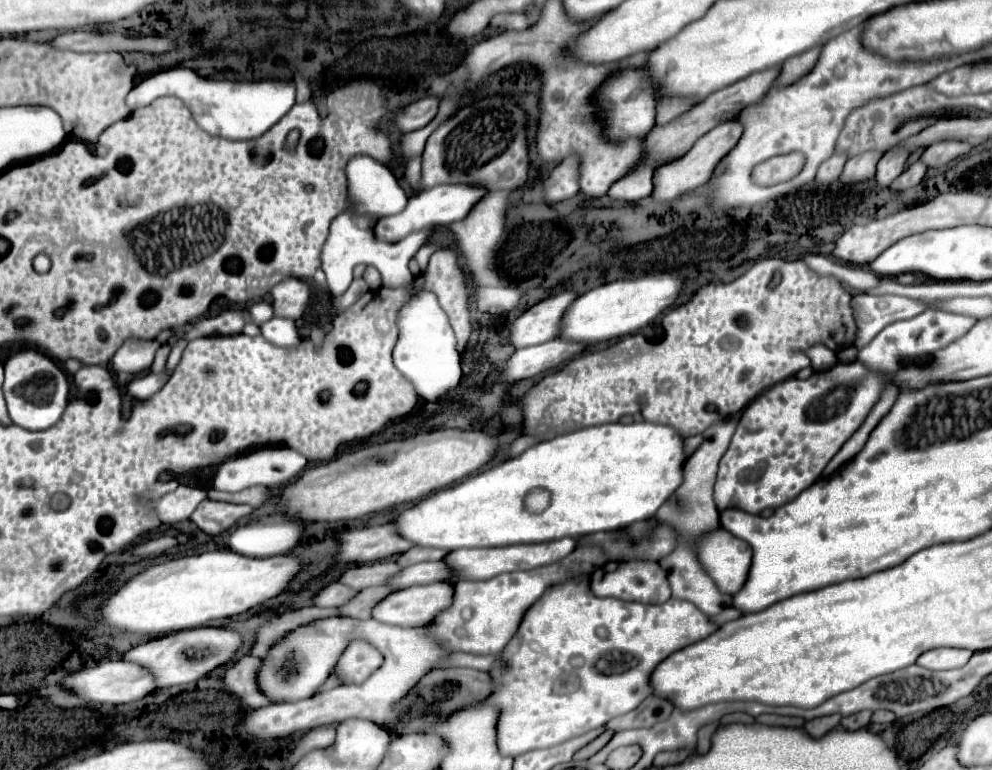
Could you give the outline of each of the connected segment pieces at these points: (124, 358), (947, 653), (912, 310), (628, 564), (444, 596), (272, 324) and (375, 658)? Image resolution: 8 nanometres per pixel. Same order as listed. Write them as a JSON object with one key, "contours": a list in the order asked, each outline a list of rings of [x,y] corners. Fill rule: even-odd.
{"contours":[[[[127,339],[111,359],[113,373],[129,373],[139,375],[147,371],[153,363],[153,355],[159,347],[159,341],[143,341],[143,339]]],[[[941,647],[941,649],[933,649],[933,651],[925,651],[919,659],[917,665],[931,669],[931,671],[945,671],[945,669],[959,669],[963,667],[969,657],[973,653],[965,651],[965,649],[949,649],[949,647]]],[[[867,293],[853,295],[851,305],[857,323],[857,337],[855,337],[857,349],[865,347],[865,343],[869,343],[889,323],[909,319],[925,309],[925,305],[907,297],[867,295]]],[[[619,561],[611,571],[605,571],[605,575],[603,575],[603,567],[595,569],[591,575],[591,589],[597,597],[615,597],[623,601],[639,601],[651,605],[665,603],[671,598],[669,583],[659,563],[643,563],[643,561]]],[[[439,581],[429,585],[413,585],[389,593],[385,599],[373,605],[371,617],[381,623],[399,627],[419,627],[437,615],[437,611],[449,607],[453,585]]],[[[273,317],[261,325],[261,335],[275,347],[293,349],[301,343],[299,329],[293,319],[287,317]]],[[[353,641],[351,647],[347,647],[345,653],[339,657],[333,669],[333,675],[341,679],[343,685],[359,685],[373,671],[377,671],[381,663],[383,663],[383,657],[373,645],[365,641]]]]}

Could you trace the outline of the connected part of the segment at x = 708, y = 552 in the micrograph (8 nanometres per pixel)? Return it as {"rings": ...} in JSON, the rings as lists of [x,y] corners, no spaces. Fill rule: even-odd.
{"rings":[[[709,531],[707,535],[701,535],[701,539],[697,539],[693,545],[697,561],[715,581],[719,591],[727,595],[737,593],[751,565],[751,547],[725,531],[717,535]]]}

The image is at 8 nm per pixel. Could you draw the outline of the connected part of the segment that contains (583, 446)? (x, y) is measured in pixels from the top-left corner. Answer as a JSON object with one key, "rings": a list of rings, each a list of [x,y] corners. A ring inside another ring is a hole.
{"rings":[[[611,423],[611,425],[595,425],[595,427],[585,427],[573,433],[565,433],[559,435],[555,439],[549,441],[541,441],[533,447],[529,447],[527,451],[523,451],[521,455],[507,459],[487,471],[481,473],[473,473],[469,477],[465,477],[463,481],[459,481],[455,487],[445,487],[441,491],[435,491],[431,495],[427,495],[425,499],[421,499],[419,503],[415,503],[413,507],[407,507],[403,513],[399,513],[393,521],[397,533],[407,539],[409,543],[413,543],[415,547],[437,547],[437,549],[445,549],[445,551],[455,551],[461,547],[505,547],[505,545],[517,545],[517,543],[545,543],[545,541],[555,541],[555,539],[563,539],[563,537],[581,537],[587,533],[597,533],[597,531],[615,531],[615,529],[623,529],[629,527],[629,523],[637,523],[637,521],[645,521],[649,517],[653,517],[657,513],[657,509],[663,505],[663,501],[679,487],[681,483],[681,467],[685,463],[685,455],[683,455],[683,439],[665,425],[655,425],[655,423],[631,423],[631,425],[621,425],[621,423]],[[533,487],[545,487],[551,491],[551,505],[545,511],[545,515],[529,515],[523,509],[523,497],[529,489]]]}

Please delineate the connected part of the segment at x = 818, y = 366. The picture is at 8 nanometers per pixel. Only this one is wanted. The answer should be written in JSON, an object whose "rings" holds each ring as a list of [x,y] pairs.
{"rings":[[[813,345],[807,351],[807,355],[811,359],[811,367],[814,371],[829,369],[837,363],[837,355],[825,345]]]}

